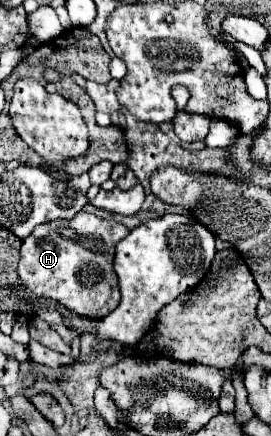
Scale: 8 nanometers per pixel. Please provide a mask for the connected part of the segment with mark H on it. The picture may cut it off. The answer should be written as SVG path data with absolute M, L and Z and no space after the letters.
M84 211L76 213L72 219L44 223L22 243L18 265L20 283L32 297L48 297L76 315L102 319L120 303L118 277L112 263L114 249L126 235L128 229L124 225L98 219Z

